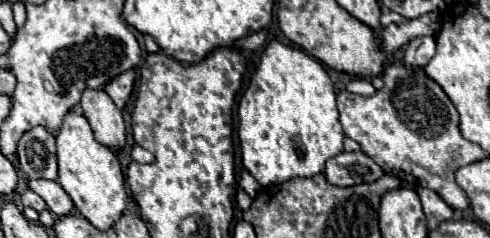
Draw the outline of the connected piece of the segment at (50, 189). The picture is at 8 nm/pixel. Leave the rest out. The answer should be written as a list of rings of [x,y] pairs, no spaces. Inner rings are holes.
[[[28,179],[28,187],[46,201],[48,209],[54,215],[58,215],[58,217],[70,215],[70,211],[72,211],[74,205],[72,205],[70,197],[66,195],[66,191],[60,187],[58,181],[50,181],[50,179]]]

